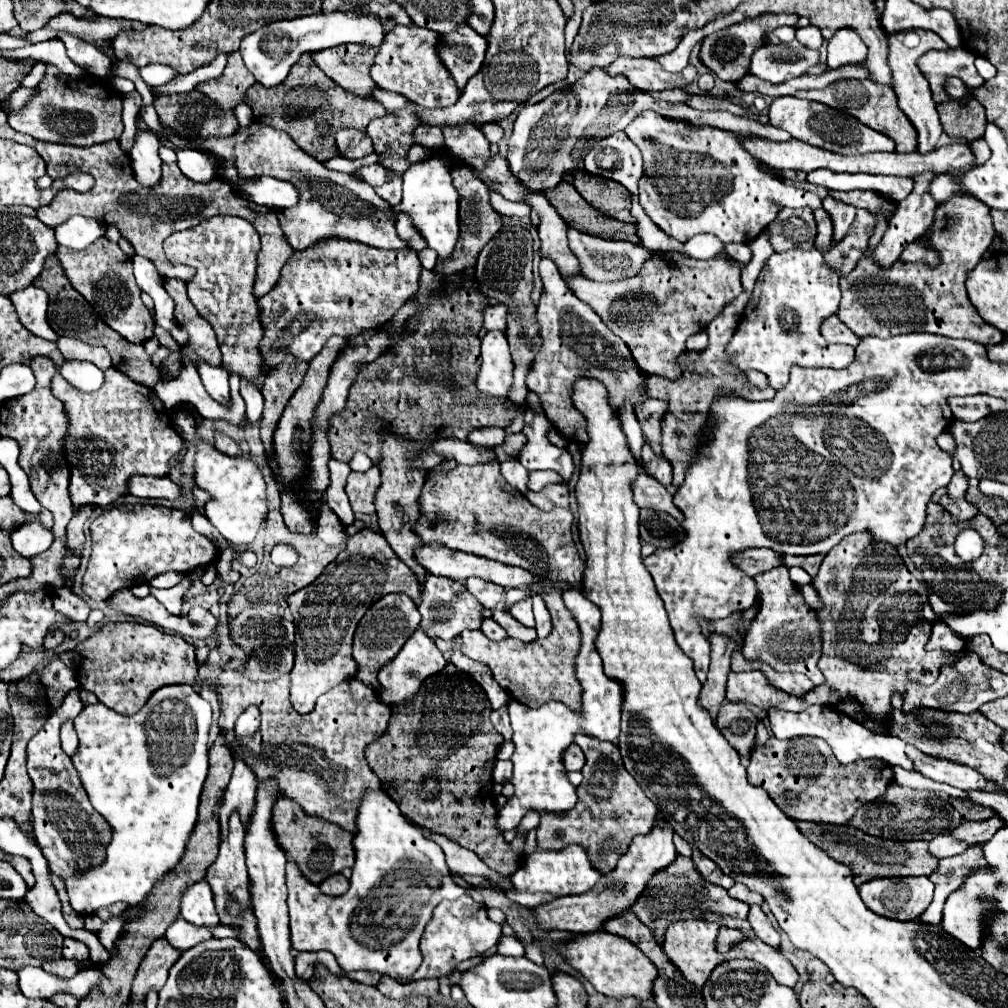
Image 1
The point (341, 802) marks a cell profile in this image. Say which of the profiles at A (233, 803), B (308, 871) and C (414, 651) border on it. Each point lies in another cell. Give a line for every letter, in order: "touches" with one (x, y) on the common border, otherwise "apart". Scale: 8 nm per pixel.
A: touches (249, 766)
B: touches (316, 815)
C: touches (384, 702)

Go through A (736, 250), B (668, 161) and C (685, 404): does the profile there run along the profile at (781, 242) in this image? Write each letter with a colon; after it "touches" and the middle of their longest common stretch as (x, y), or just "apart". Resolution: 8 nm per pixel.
A: apart
B: touches (789, 208)
C: touches (769, 241)

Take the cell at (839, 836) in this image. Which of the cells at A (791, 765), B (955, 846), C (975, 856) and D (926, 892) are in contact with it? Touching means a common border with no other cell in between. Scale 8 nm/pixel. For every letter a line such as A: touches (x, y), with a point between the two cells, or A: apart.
A: touches (821, 822)
B: touches (931, 854)
C: touches (936, 867)
D: touches (903, 876)

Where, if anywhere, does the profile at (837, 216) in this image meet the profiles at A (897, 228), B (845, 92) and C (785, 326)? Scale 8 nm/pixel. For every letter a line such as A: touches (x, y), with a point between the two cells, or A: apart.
A: apart
B: apart
C: apart

